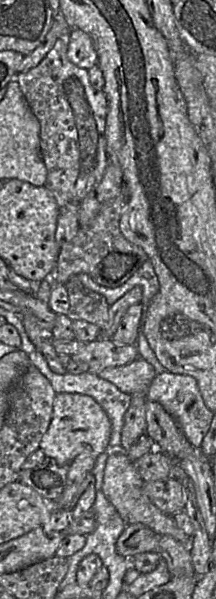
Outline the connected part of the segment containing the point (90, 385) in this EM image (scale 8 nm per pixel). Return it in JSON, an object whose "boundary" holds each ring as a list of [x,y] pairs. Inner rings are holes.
{"boundary":[[[19,332],[21,336],[20,347],[29,357],[30,362],[39,368],[41,373],[50,381],[53,389],[59,393],[80,393],[91,396],[104,409],[112,424],[112,434],[109,442],[109,448],[119,447],[121,443],[121,432],[124,425],[124,415],[132,402],[132,395],[122,392],[117,386],[90,371],[80,374],[58,374],[53,372],[47,363],[45,357],[36,350],[26,332]]]}

